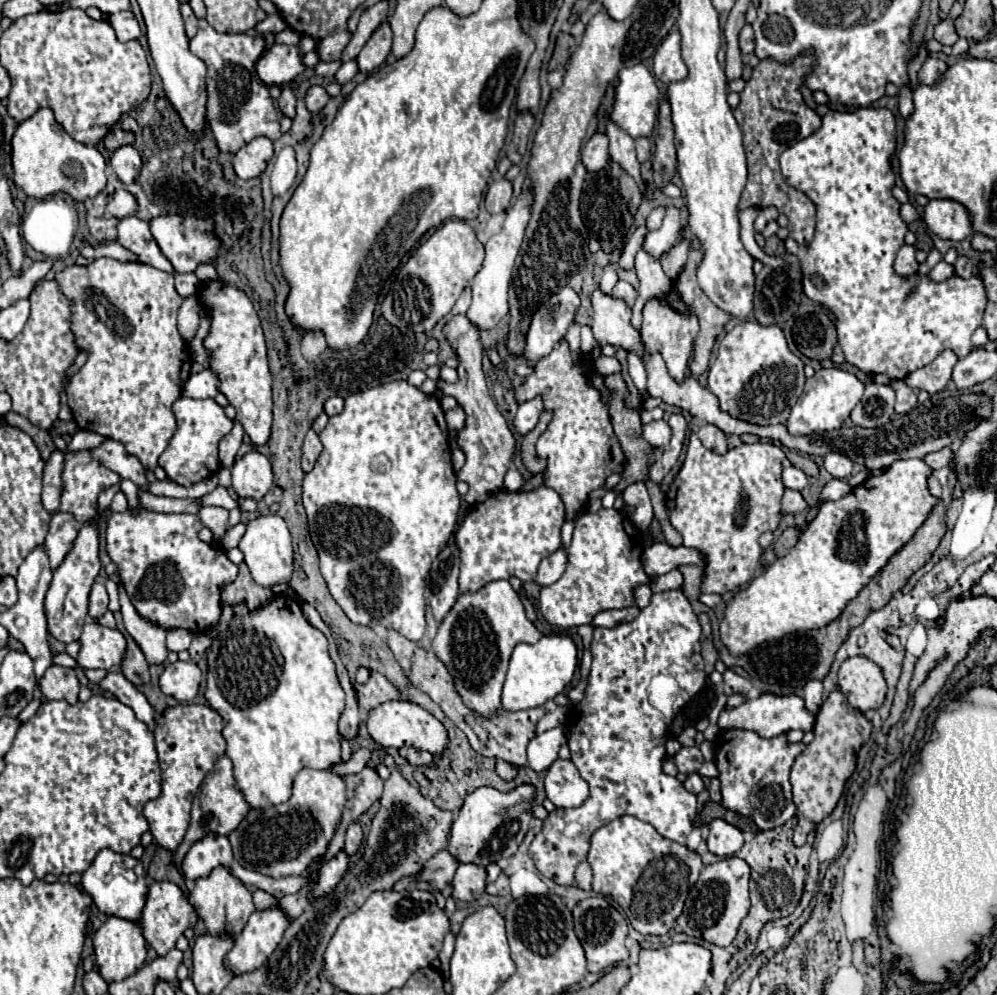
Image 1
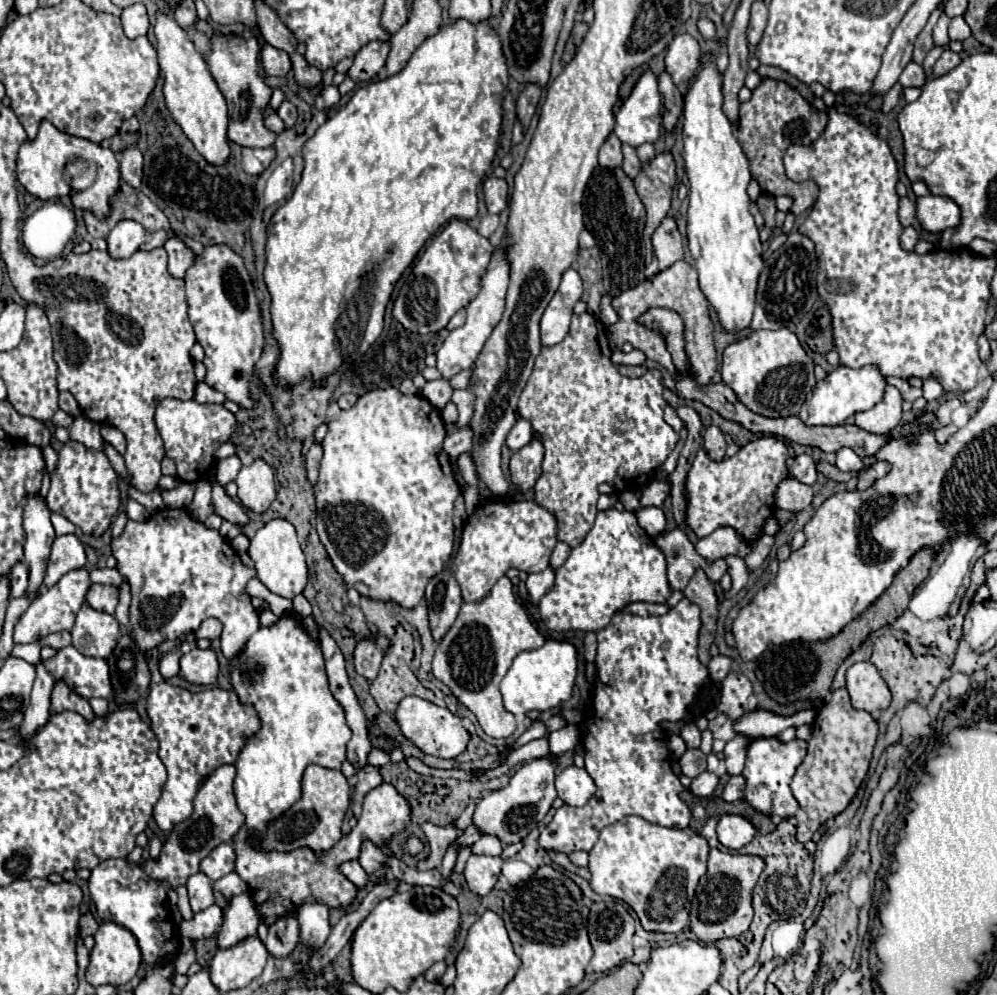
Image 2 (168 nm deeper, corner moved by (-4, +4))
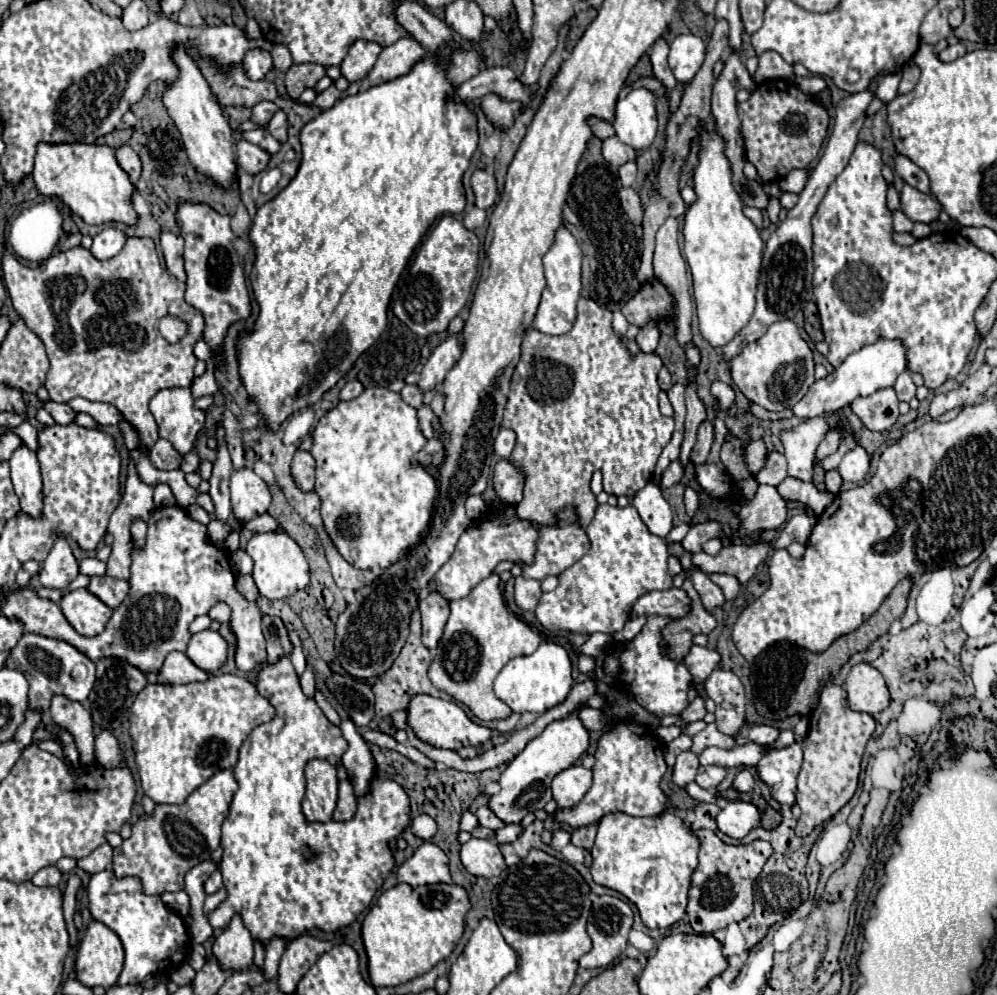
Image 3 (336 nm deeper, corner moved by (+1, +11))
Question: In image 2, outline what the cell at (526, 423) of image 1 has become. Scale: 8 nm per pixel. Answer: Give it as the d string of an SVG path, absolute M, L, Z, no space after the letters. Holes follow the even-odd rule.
M519 418L519 420L515 422L515 426L511 428L509 436L507 436L507 446L509 446L511 450L519 450L519 448L523 448L525 444L529 444L531 438L533 438L531 422L525 420L525 418Z

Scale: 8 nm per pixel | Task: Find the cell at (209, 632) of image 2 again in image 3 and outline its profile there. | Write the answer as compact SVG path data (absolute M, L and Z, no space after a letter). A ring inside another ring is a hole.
M216 603L210 611L208 611L208 615L210 615L210 619L216 619L216 621L220 621L220 623L226 623L226 621L230 621L230 607L226 605L226 603Z

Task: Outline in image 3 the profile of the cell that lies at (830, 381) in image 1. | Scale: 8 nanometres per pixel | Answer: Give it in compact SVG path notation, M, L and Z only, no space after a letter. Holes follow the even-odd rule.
M878 339L876 343L862 347L858 353L848 355L846 361L826 379L816 381L804 395L804 399L792 407L792 413L800 419L810 419L826 411L840 411L844 405L850 405L852 399L860 395L872 395L878 389L894 387L894 381L904 371L908 371L906 345L900 339Z

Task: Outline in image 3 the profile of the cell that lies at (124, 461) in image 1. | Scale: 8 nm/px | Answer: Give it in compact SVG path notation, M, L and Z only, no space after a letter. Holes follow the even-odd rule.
M44 401L42 407L52 415L52 419L60 425L68 425L74 421L76 413L66 405L66 403L56 403L56 401Z

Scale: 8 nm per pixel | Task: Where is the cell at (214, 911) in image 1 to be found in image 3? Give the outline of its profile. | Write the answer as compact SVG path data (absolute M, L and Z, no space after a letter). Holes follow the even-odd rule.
M236 915L232 923L214 941L214 957L224 971L246 971L254 959L254 941Z

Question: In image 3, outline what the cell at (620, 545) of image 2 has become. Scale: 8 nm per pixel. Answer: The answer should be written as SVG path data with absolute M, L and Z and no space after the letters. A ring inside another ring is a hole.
M598 505L596 515L592 523L586 527L588 539L592 541L590 553L586 553L578 563L568 567L558 577L558 587L552 593L544 593L538 607L536 607L536 619L548 629L564 629L572 633L592 635L592 633L616 633L624 627L628 621L630 609L636 603L638 597L644 593L656 591L656 589L670 589L672 577L668 573L668 547L666 541L658 535L652 535L646 527L646 523L640 519L638 511L632 505L626 507L612 507L612 505Z

